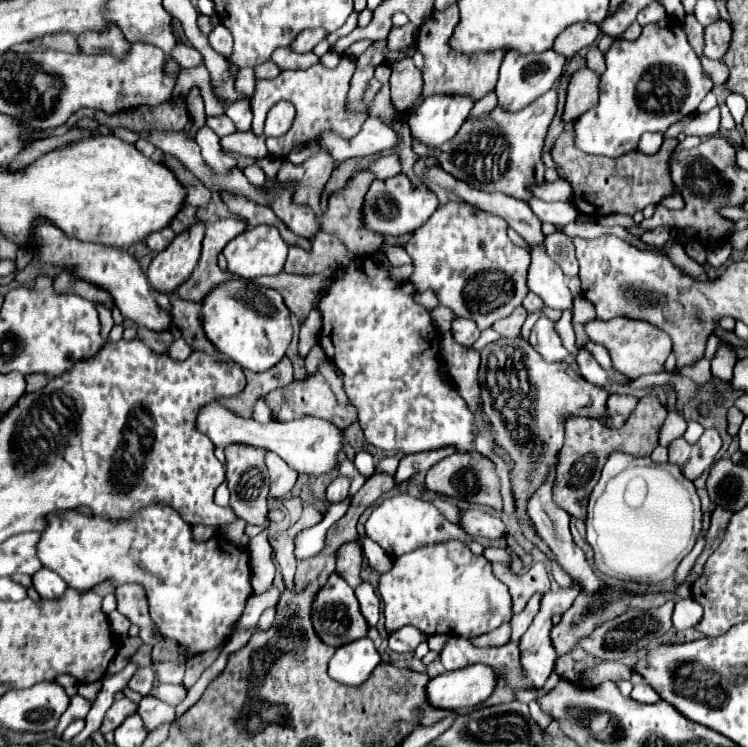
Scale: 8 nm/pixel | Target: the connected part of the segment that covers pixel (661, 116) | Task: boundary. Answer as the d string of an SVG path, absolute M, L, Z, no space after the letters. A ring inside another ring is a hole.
M665 17L665 19L657 21L657 23L651 23L651 25L643 27L643 33L641 33L641 37L639 37L637 41L615 41L615 43L611 45L611 49L605 53L605 65L607 65L607 69L605 69L605 73L601 75L601 81L599 81L599 103L597 103L591 111L585 111L585 113L579 117L579 121L575 123L575 135L577 135L577 137L575 137L575 145L577 145L577 149L581 149L581 151L585 151L585 153L619 157L619 155L625 155L625 153L629 153L629 151L635 151L635 149L637 149L637 141L639 141L639 137L641 137L643 133L647 133L647 131L651 131L651 133L665 133L673 123L677 123L677 121L683 119L685 115L695 113L697 107L699 107L699 103L701 103L701 99L703 99L703 97L711 91L711 87L713 87L711 77L705 75L699 57L695 55L695 51L693 51L691 45L687 43L687 37L685 37L685 31L683 31L681 23L679 23L677 19L671 19L671 17ZM641 79L643 79L643 91L639 93L637 87L639 87Z

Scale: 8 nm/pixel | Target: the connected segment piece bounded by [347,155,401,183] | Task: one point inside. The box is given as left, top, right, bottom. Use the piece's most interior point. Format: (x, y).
(385, 167)

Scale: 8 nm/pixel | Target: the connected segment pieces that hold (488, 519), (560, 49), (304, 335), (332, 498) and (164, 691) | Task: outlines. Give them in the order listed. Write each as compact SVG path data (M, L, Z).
M481 509L473 511L463 511L461 517L461 527L471 535L471 537L481 537L481 539L503 539L505 537L505 525L497 515L491 515Z
M575 23L569 25L563 33L559 33L557 41L553 41L553 51L563 57L573 57L579 49L589 47L599 35L599 27L595 23Z
M314 308L301 324L299 333L298 353L305 358L311 348L317 343L321 331L321 316Z
M339 475L337 479L333 479L333 483L327 487L327 501L329 503L339 503L349 495L349 479Z
M157 685L151 689L151 695L155 699L161 699L161 701L167 701L169 705L179 705L185 695L187 695L187 689L183 685Z

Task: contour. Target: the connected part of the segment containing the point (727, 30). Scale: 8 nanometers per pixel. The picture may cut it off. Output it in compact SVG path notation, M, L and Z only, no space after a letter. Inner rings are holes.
M723 19L711 23L704 29L703 55L712 60L723 57L731 41L731 25Z

